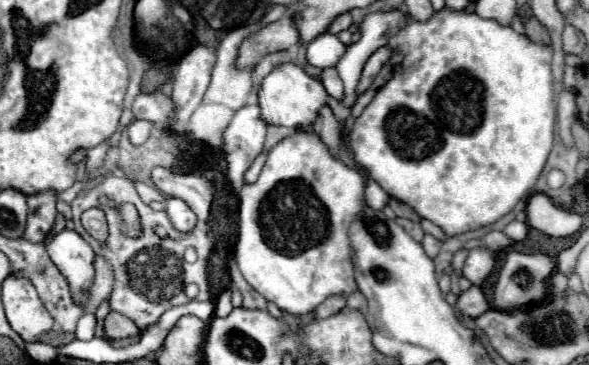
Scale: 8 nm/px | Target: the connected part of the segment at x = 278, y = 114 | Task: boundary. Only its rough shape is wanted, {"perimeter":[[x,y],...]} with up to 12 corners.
{"perimeter":[[293,62],[259,88],[267,124],[305,128],[327,104],[321,80]]}

